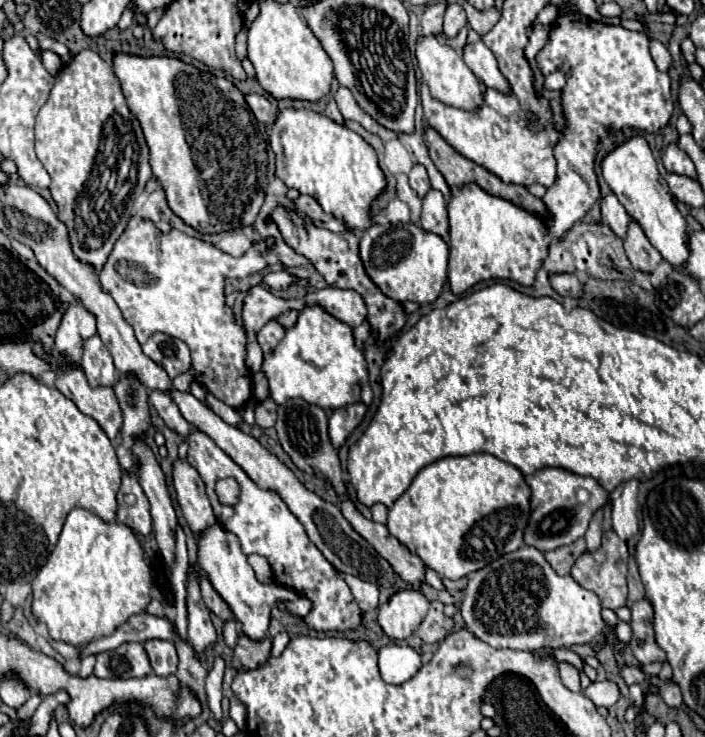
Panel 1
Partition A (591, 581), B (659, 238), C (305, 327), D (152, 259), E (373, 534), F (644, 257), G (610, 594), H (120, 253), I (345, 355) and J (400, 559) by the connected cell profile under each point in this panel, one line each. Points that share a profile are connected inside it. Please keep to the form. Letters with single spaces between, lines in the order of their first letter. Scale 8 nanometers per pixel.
A G
B
C I
D H
E J
F

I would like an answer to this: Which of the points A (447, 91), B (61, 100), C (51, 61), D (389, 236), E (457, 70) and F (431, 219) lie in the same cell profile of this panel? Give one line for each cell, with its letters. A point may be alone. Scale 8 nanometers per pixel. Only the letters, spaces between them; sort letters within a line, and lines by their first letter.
A E
B
C
D
F

